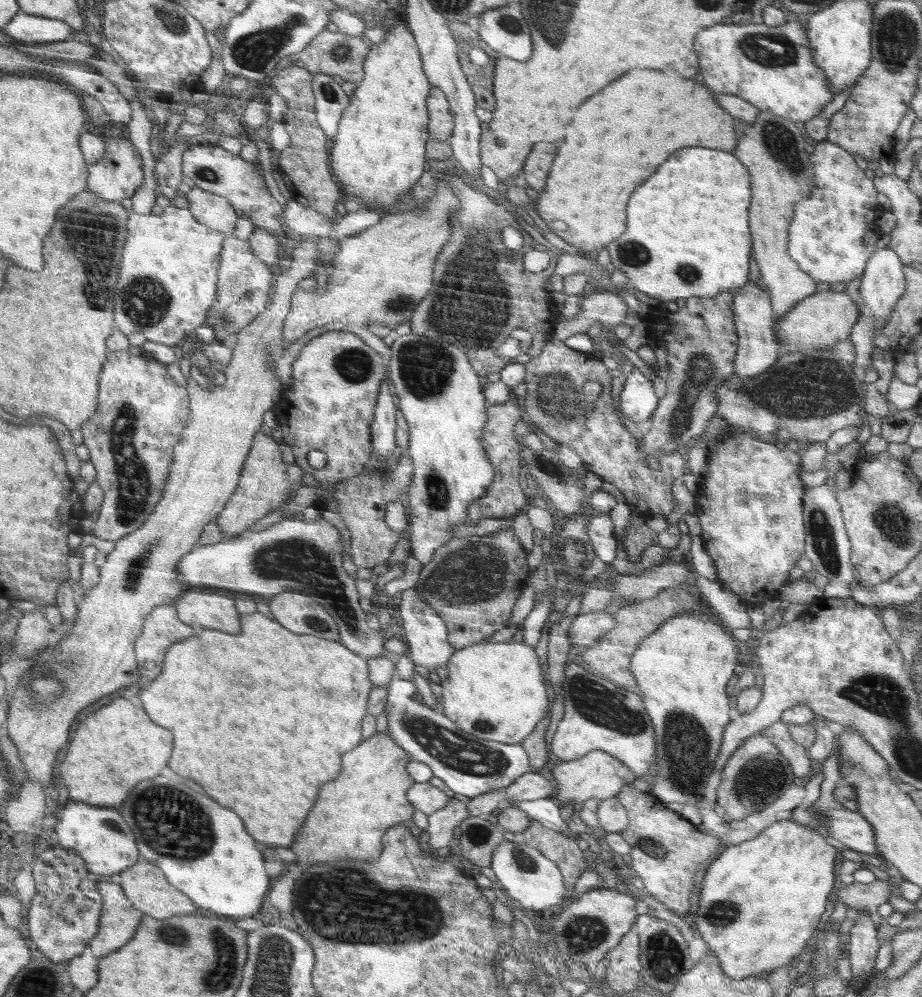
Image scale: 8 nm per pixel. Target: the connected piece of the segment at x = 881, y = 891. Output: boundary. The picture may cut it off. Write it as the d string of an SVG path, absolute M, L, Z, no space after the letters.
M878 878L870 884L854 882L850 886L844 886L838 890L836 898L838 902L843 902L847 908L854 908L857 911L868 911L874 927L878 930L882 916L878 912L878 906L888 902L890 894L896 891L896 886L886 878Z

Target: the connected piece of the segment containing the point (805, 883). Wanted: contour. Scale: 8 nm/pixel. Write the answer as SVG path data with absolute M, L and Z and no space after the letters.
M784 820L774 823L772 826L768 826L768 828L762 830L756 838L752 838L752 840L726 848L724 853L720 854L720 857L710 864L708 872L706 872L706 876L704 876L704 881L702 882L698 911L692 922L695 922L696 926L698 926L698 935L702 937L702 940L710 947L710 951L714 953L714 956L719 958L724 973L734 979L770 974L772 970L790 963L796 954L800 954L800 952L804 950L804 946L808 944L808 938L812 938L812 934L816 932L816 928L818 928L818 924L820 924L822 914L826 912L828 896L830 896L830 892L832 892L832 888L834 888L834 878L836 878L836 874L834 874L834 858L836 858L836 854L838 854L836 848L832 848L832 846L828 845L826 838L824 838L817 829L801 826L794 820Z

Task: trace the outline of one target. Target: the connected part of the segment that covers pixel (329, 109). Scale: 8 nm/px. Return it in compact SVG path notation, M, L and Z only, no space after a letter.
M314 75L312 87L315 93L316 118L328 137L334 137L343 112L350 104L350 99L331 75Z

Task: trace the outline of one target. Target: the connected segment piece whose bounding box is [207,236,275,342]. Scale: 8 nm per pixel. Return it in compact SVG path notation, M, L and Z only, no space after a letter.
M229 236L223 248L223 260L219 272L219 300L207 318L207 323L214 328L219 342L247 329L252 320L266 310L272 284L275 282L270 268L254 253L250 243L236 236Z

